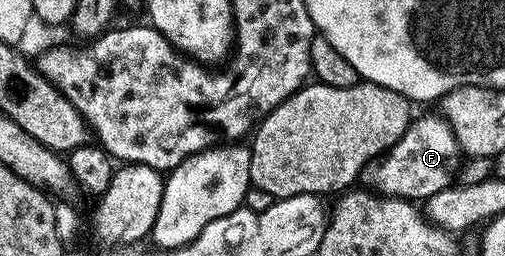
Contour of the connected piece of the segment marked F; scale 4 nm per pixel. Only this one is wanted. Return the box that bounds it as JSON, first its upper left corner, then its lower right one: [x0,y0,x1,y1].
[372,113,463,201]

